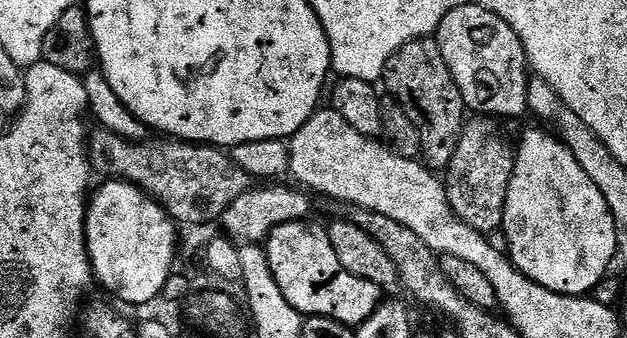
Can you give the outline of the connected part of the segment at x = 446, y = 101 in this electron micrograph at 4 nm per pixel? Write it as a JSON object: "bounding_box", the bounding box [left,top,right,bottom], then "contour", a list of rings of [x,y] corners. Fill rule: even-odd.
{"bounding_box":[382,38,467,154],"contour":[[[417,38],[408,42],[387,62],[382,78],[383,86],[394,97],[411,117],[411,122],[418,128],[421,138],[422,153],[443,152],[450,154],[458,150],[458,144],[463,141],[463,126],[467,107],[443,60],[442,50],[436,39]]]}

